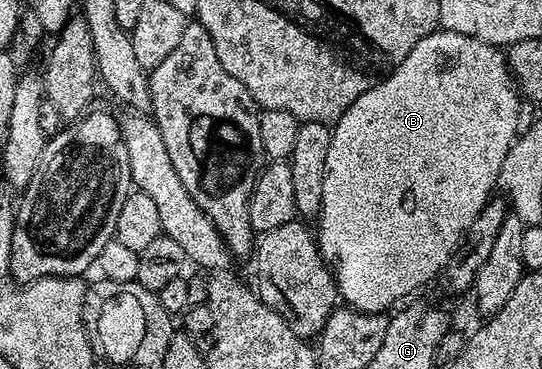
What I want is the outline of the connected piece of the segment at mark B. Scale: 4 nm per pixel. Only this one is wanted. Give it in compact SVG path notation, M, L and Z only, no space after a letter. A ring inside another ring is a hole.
M437 30L422 38L422 42L418 42L418 46L414 46L414 50L406 54L406 58L384 79L383 84L366 90L366 94L355 100L346 110L346 114L342 114L342 118L338 118L331 125L332 137L330 150L326 154L322 202L318 213L320 229L317 227L314 235L320 252L324 255L325 264L334 270L339 299L347 307L355 308L357 312L387 313L393 306L408 298L403 296L418 291L423 284L430 283L435 276L437 279L443 273L460 248L460 241L470 230L474 218L478 218L482 206L486 206L493 199L492 190L497 187L502 162L506 161L507 152L511 150L521 127L520 104L522 105L522 97L512 78L512 71L508 69L508 57L497 45L487 44L479 38L470 38L466 34Z

